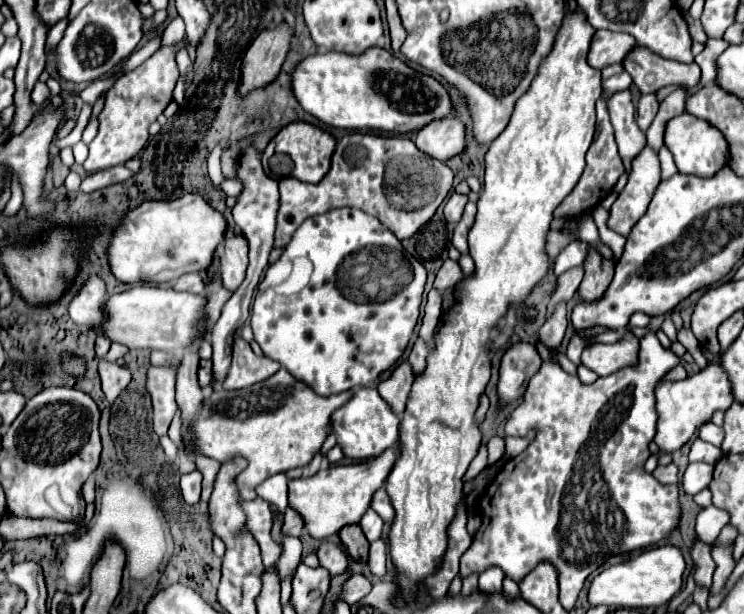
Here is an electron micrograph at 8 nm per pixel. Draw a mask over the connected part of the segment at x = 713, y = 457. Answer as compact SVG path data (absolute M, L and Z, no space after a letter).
M700 438L694 440L692 450L690 450L690 462L708 462L708 464L716 464L720 458L724 456L724 452Z

